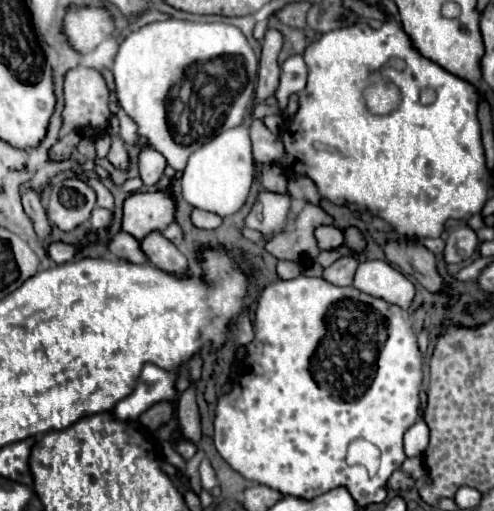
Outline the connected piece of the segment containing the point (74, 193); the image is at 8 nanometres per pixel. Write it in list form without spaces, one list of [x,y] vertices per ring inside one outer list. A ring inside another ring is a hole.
[[[78,178],[62,180],[50,188],[46,214],[48,220],[60,230],[74,230],[78,224],[90,218],[96,206],[94,190]]]

